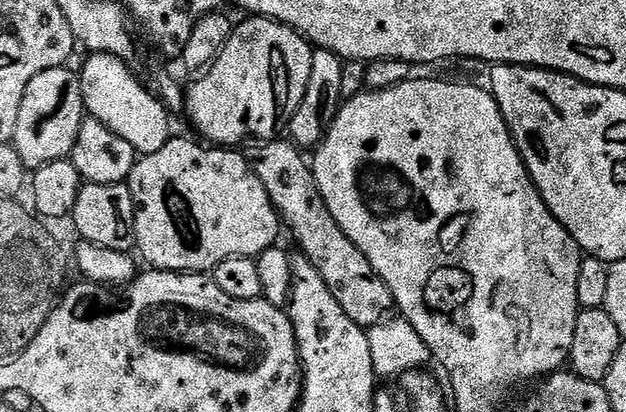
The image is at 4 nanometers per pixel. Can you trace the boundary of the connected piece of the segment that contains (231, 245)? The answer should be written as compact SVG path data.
M173 136L169 138L168 143L162 148L158 148L158 152L143 155L137 161L126 181L126 185L130 188L132 199L136 205L136 245L135 249L140 250L140 254L149 263L149 267L158 270L170 270L173 272L183 272L185 274L198 274L201 272L215 271L218 264L222 264L222 260L227 258L243 258L243 257L259 257L262 251L268 250L270 247L277 245L278 236L282 234L282 223L279 214L275 210L275 206L266 192L266 188L262 185L262 180L258 180L258 176L252 171L251 161L247 157L244 158L236 148L205 148L199 141L191 142L188 138L179 138Z

